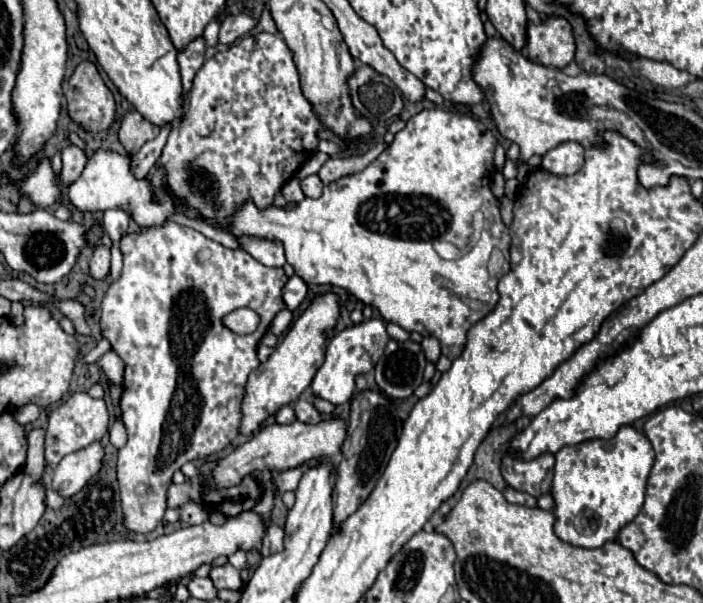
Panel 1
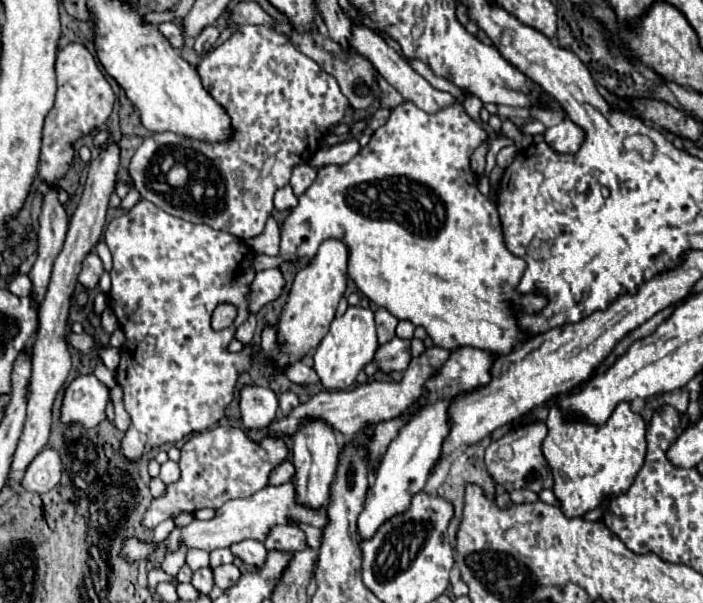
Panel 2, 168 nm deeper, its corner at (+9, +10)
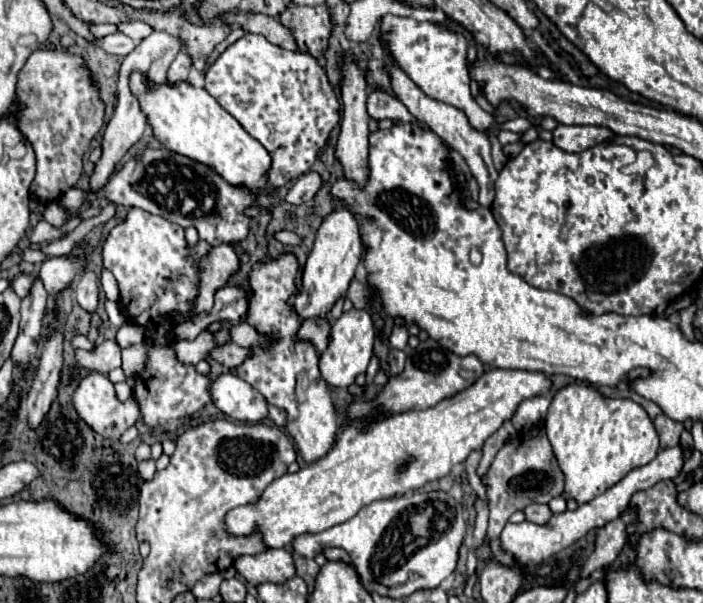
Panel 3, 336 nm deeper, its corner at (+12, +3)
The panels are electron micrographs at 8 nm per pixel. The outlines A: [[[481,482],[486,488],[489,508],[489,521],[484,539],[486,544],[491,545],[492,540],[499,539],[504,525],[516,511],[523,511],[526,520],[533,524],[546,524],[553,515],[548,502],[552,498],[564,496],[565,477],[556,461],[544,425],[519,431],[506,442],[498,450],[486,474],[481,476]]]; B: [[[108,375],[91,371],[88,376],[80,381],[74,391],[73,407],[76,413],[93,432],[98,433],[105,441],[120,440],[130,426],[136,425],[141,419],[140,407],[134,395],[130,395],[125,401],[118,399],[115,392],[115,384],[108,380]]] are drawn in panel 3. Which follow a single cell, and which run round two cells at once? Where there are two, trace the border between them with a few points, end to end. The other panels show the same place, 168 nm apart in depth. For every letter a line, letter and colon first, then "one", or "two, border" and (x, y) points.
A: two, border (547, 505), (541, 502), (531, 502), (523, 511)
B: one

